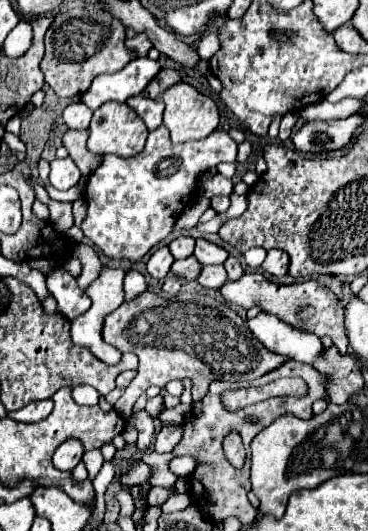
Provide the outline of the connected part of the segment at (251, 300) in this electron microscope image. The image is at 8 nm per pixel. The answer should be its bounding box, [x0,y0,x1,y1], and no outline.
[220,274,348,354]

